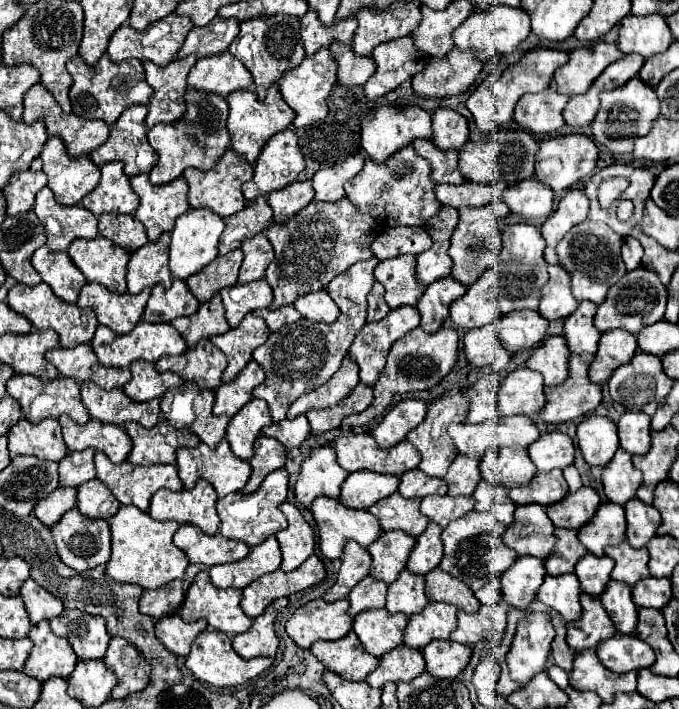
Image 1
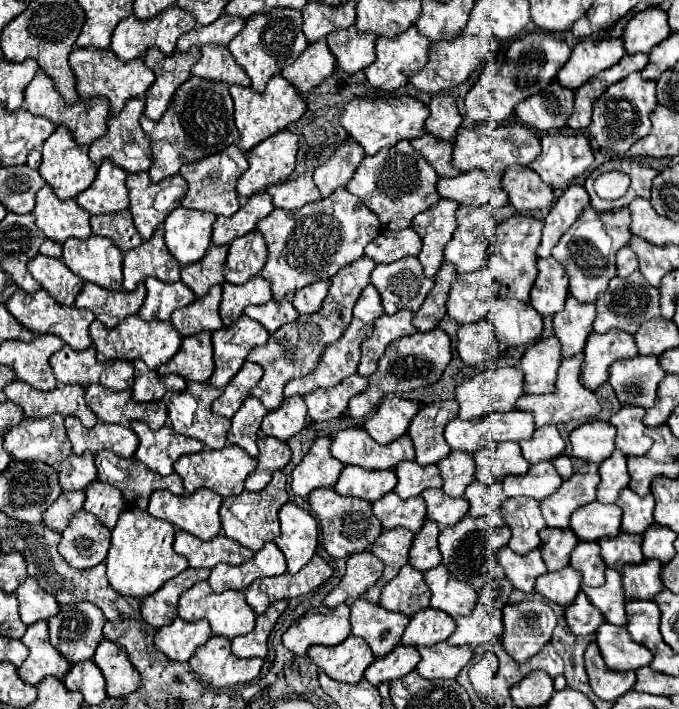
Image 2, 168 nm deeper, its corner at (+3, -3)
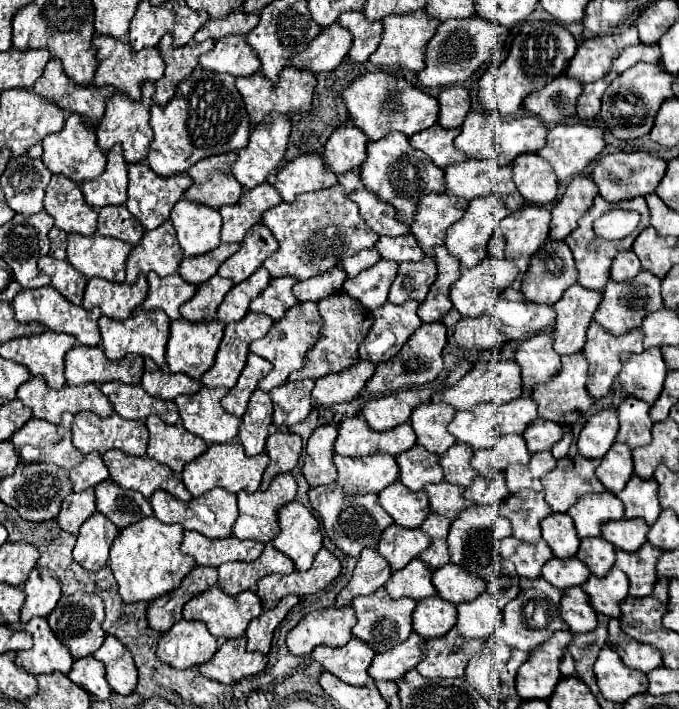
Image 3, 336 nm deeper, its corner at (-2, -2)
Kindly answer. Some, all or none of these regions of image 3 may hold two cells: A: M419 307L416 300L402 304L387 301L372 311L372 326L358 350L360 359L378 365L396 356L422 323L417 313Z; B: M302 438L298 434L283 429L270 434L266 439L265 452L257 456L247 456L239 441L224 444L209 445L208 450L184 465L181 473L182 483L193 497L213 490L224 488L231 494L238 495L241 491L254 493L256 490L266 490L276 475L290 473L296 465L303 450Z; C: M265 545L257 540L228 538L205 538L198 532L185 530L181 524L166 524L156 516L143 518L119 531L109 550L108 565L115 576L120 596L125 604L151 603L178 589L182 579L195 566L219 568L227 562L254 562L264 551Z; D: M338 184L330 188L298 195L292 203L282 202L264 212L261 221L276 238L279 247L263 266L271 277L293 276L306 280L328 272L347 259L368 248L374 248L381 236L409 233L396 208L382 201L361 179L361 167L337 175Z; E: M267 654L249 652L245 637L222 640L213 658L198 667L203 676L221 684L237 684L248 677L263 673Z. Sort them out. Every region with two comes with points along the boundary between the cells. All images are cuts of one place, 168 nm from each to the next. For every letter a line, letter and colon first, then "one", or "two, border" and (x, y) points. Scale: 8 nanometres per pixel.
A: one
B: two, border (266, 452), (268, 463), (263, 471), (258, 486), (259, 489)
C: two, border (185, 530), (179, 547), (184, 553), (188, 553), (197, 565)
D: two, border (339, 183), (343, 192), (356, 204), (359, 216), (379, 235)
E: one

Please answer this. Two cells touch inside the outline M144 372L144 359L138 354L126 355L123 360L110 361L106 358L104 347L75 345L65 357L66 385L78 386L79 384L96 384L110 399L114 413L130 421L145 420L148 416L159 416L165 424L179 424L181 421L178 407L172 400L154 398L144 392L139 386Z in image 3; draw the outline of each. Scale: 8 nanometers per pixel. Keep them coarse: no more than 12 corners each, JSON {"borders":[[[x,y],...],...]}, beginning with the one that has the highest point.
{"borders":[[[75,345],[65,357],[66,385],[139,385],[138,354],[110,361],[104,347]],[[113,381],[99,388],[114,413],[146,421],[156,415],[179,424],[172,400],[149,396],[139,385]]]}

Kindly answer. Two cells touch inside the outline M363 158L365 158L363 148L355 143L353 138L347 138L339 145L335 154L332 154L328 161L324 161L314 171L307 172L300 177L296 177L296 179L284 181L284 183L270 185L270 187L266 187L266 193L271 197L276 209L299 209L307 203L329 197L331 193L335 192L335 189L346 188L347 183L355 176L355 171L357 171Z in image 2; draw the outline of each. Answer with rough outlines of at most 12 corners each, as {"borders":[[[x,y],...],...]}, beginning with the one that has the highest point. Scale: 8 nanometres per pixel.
{"borders":[[[353,138],[312,171],[321,198],[346,188],[363,158]],[[313,172],[266,188],[276,209],[322,199]]]}

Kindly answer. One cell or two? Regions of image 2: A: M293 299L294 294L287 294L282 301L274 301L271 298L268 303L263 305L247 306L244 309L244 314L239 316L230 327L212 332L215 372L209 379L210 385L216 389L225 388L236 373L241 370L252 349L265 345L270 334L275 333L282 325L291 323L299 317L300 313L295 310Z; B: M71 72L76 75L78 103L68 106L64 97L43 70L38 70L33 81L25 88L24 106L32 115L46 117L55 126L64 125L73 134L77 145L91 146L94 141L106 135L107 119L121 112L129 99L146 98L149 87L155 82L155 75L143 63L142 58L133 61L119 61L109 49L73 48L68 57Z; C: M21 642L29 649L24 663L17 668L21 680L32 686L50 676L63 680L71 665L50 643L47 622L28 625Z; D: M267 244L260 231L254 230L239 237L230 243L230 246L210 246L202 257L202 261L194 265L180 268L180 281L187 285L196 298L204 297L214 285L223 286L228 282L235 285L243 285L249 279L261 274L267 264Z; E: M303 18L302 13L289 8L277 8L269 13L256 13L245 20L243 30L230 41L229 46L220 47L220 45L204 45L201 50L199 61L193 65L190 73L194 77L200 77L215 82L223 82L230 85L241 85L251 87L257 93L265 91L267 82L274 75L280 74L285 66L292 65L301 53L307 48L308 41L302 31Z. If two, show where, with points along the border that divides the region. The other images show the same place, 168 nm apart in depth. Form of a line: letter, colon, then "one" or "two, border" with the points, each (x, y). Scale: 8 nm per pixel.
A: two, border (244, 314), (256, 320), (269, 334)
B: two, border (78, 102), (90, 101), (93, 98), (102, 96), (108, 103), (108, 113), (110, 115)
C: one
D: two, border (229, 246), (226, 261), (223, 265), (223, 275), (226, 281)
E: two, border (228, 46), (227, 48), (232, 59), (248, 76), (250, 86)

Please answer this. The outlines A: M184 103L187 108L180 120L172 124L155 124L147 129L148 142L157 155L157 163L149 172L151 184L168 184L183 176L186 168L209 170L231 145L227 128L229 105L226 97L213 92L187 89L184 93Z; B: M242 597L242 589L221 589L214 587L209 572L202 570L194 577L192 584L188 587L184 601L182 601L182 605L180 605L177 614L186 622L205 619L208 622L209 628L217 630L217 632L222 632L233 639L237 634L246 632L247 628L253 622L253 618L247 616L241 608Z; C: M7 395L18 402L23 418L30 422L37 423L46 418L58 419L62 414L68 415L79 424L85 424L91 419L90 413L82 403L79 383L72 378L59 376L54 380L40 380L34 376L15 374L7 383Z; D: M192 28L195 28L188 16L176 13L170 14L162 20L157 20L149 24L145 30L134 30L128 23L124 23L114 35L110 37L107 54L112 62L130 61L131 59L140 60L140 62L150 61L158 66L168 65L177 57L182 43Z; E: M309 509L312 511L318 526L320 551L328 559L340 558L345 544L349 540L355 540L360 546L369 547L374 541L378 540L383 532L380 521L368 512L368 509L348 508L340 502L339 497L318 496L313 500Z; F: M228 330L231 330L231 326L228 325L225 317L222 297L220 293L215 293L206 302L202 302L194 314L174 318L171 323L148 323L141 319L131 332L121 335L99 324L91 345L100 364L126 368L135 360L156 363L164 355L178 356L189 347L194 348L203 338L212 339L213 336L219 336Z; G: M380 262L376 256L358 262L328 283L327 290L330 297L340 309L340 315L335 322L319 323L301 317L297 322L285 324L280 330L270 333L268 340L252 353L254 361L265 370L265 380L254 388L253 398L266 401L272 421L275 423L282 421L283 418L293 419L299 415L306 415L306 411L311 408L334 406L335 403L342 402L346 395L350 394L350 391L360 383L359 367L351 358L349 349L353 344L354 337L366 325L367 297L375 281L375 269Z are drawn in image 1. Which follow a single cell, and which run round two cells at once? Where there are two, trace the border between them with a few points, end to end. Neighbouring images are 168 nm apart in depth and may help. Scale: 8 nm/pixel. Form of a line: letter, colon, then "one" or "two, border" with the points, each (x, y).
A: one
B: one
C: one
D: one
E: one
F: two, border (171, 322), (179, 335), (188, 347)
G: two, border (348, 353), (326, 381), (304, 391), (289, 406), (287, 416)

